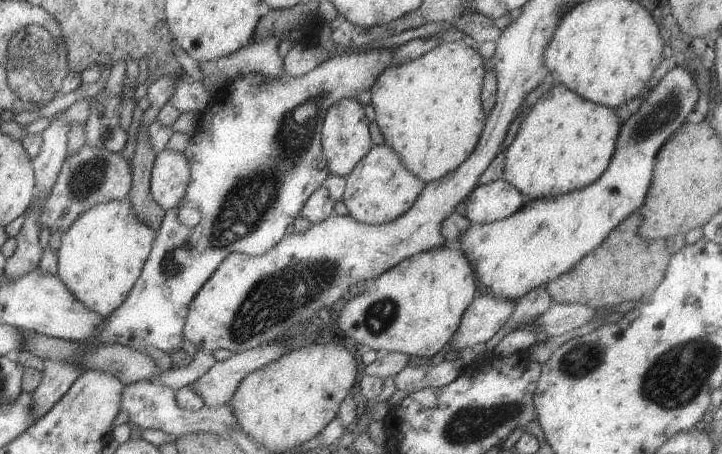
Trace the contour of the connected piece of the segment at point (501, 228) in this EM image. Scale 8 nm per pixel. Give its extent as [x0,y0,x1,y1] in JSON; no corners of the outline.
[449,66,699,351]

